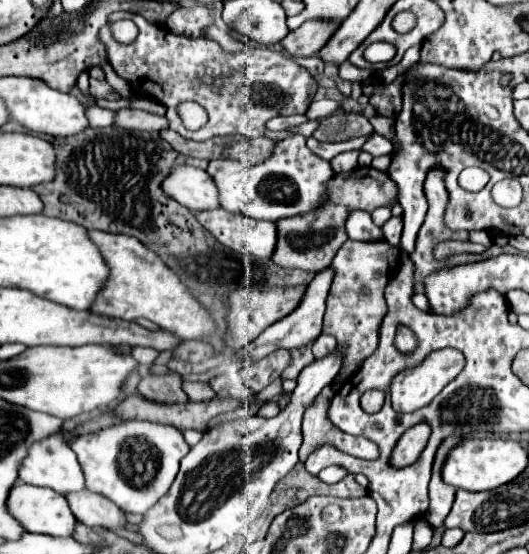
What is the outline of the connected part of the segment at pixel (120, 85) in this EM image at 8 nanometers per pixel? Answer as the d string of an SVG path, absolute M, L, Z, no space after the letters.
M105 62L100 67L104 69L105 80L113 89L117 90L122 97L132 96L133 89L131 85L115 73L109 62Z

